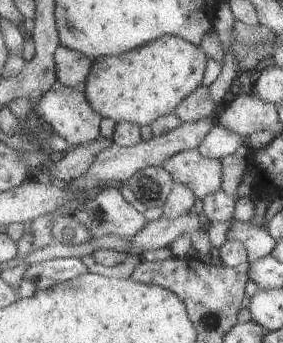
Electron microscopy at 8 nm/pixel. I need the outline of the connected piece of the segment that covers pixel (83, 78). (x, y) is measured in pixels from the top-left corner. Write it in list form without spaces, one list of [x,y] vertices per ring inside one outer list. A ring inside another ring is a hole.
[[[61,45],[55,53],[55,71],[60,85],[84,91],[93,60],[79,51]]]

